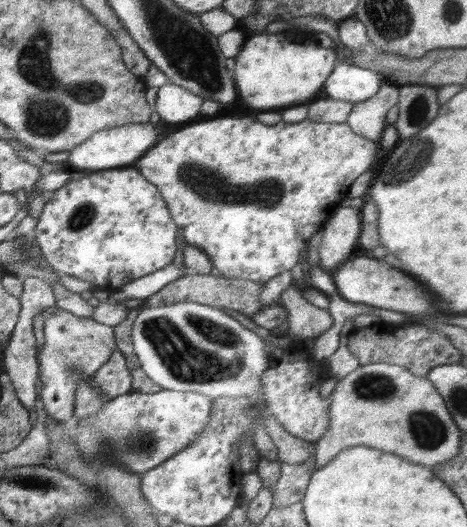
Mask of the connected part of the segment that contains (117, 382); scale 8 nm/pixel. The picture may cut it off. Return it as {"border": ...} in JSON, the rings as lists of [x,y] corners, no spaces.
{"border":[[[119,349],[113,350],[109,359],[95,371],[91,384],[97,384],[111,399],[132,391],[132,375]]]}

